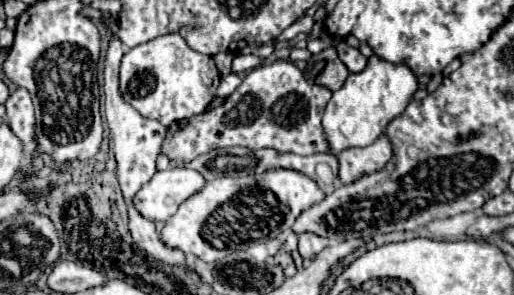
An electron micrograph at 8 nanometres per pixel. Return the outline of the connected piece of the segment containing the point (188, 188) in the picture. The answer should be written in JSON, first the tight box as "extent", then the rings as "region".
{"extent":[136,167,206,221],"region":[[[188,167],[158,171],[152,181],[136,193],[136,209],[152,221],[166,221],[186,199],[202,191],[204,185],[206,179]]]}

